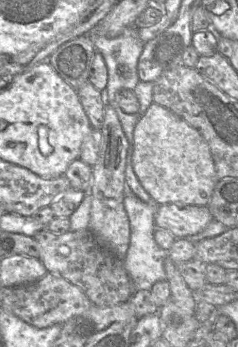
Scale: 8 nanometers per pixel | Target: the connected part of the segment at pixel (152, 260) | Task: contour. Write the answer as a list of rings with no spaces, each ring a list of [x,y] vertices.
[[[126,185],[124,208],[130,223],[130,243],[123,263],[125,270],[133,282],[135,290],[150,290],[156,282],[167,279],[164,260],[168,253],[167,250],[161,248],[154,239],[154,230],[157,228],[154,223],[156,207],[156,203],[142,201],[128,190]]]

